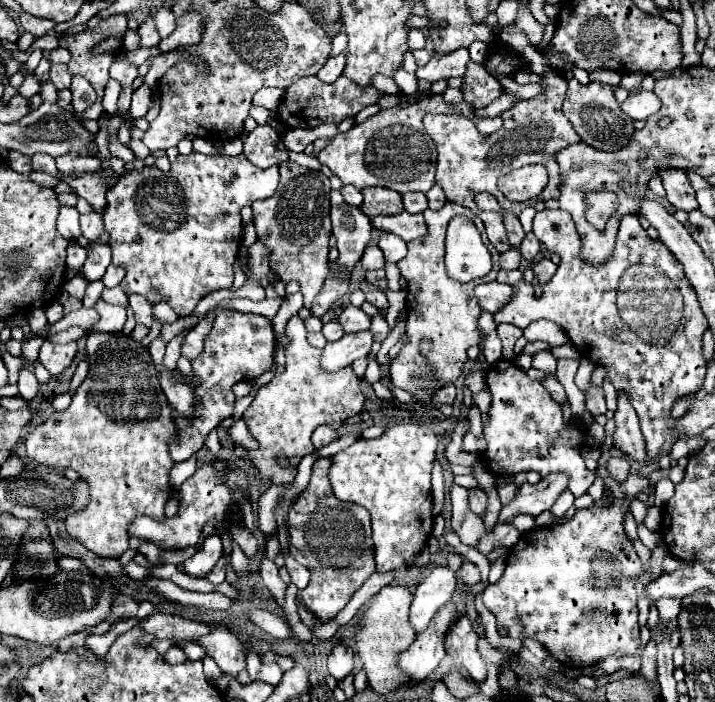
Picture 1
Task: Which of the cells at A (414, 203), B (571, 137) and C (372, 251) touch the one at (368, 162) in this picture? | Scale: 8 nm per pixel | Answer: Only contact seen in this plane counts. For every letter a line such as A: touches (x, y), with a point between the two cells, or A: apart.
A: touches (414, 191)
B: touches (435, 145)
C: apart

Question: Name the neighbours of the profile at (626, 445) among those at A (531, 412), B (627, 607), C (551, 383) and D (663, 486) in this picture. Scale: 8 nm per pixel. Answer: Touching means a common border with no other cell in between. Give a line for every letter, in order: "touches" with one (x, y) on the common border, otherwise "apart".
A: apart
B: touches (638, 461)
C: apart
D: apart

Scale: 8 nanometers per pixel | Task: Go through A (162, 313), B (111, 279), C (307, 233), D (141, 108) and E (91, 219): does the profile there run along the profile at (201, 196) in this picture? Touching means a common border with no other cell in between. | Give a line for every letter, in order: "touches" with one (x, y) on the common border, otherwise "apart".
A: touches (168, 305)
B: touches (123, 271)
C: touches (275, 188)
D: apart
E: touches (103, 222)

